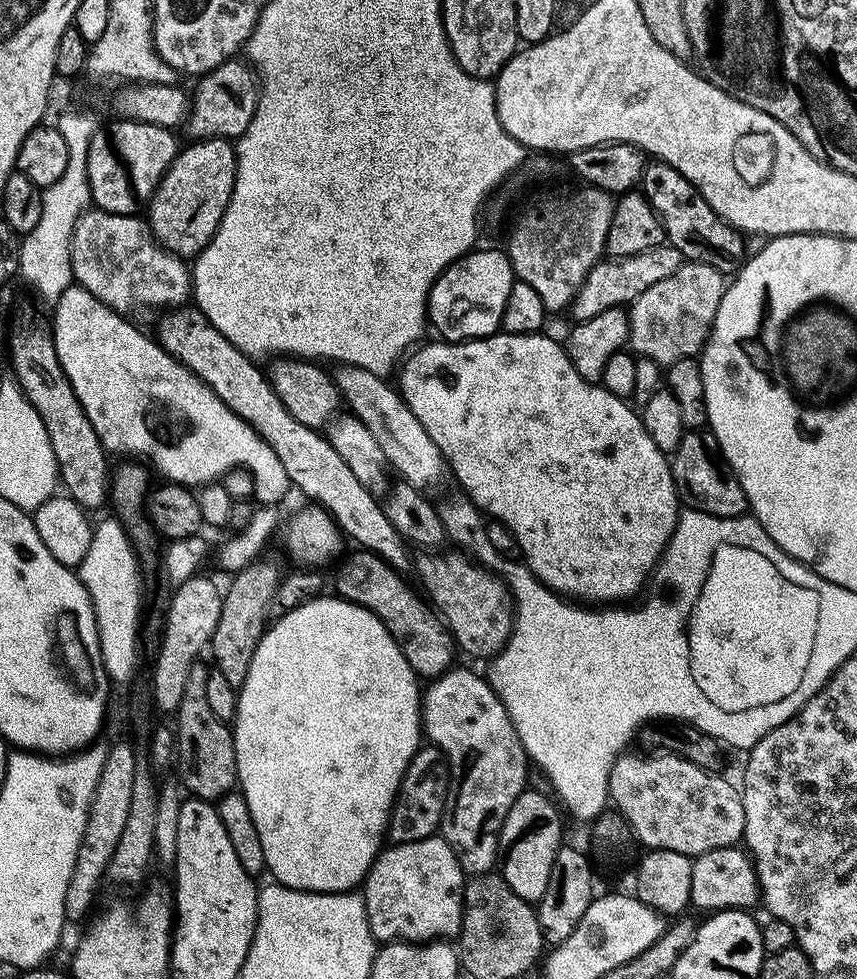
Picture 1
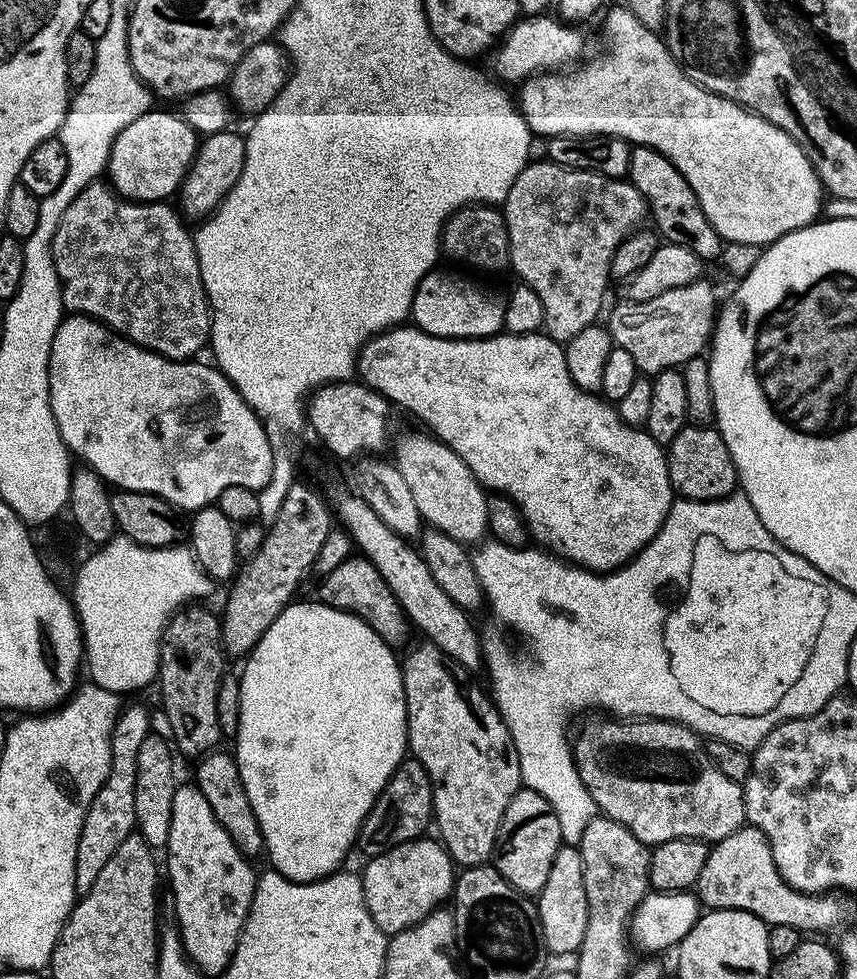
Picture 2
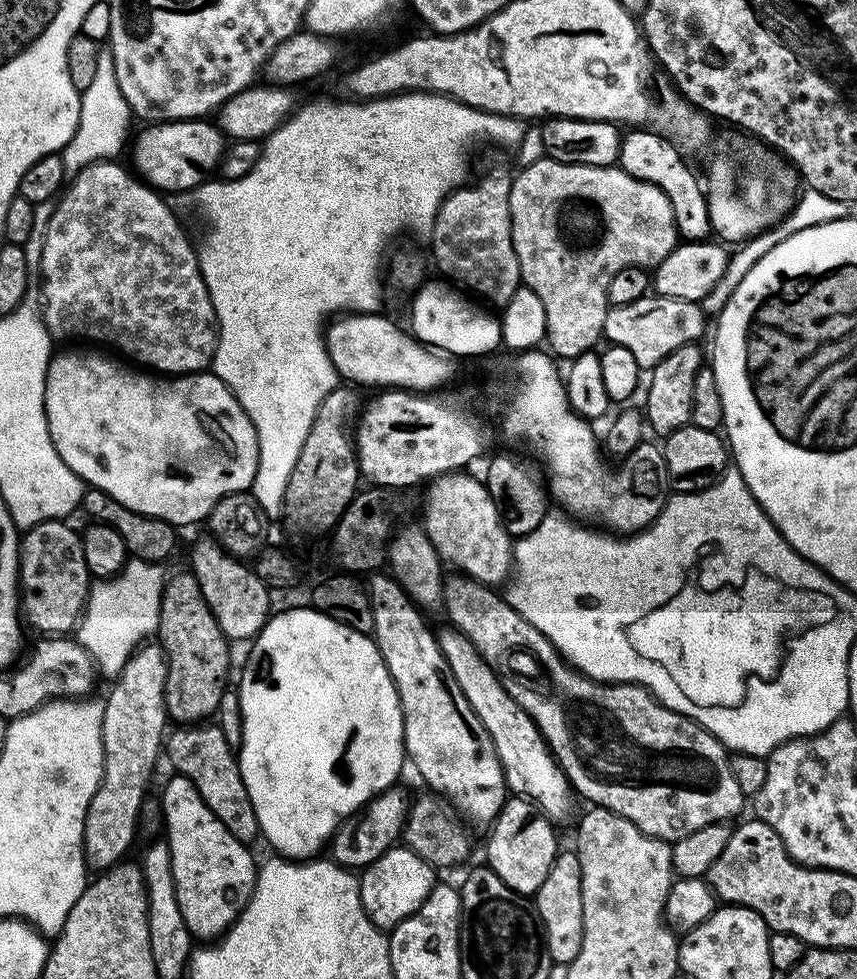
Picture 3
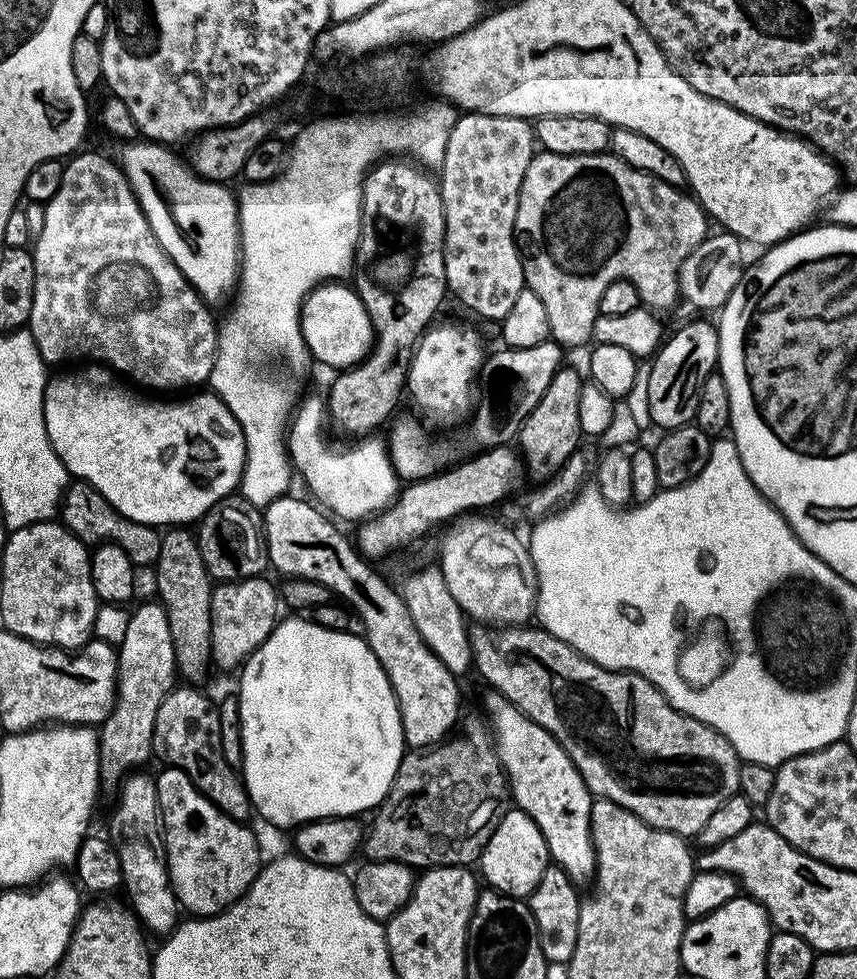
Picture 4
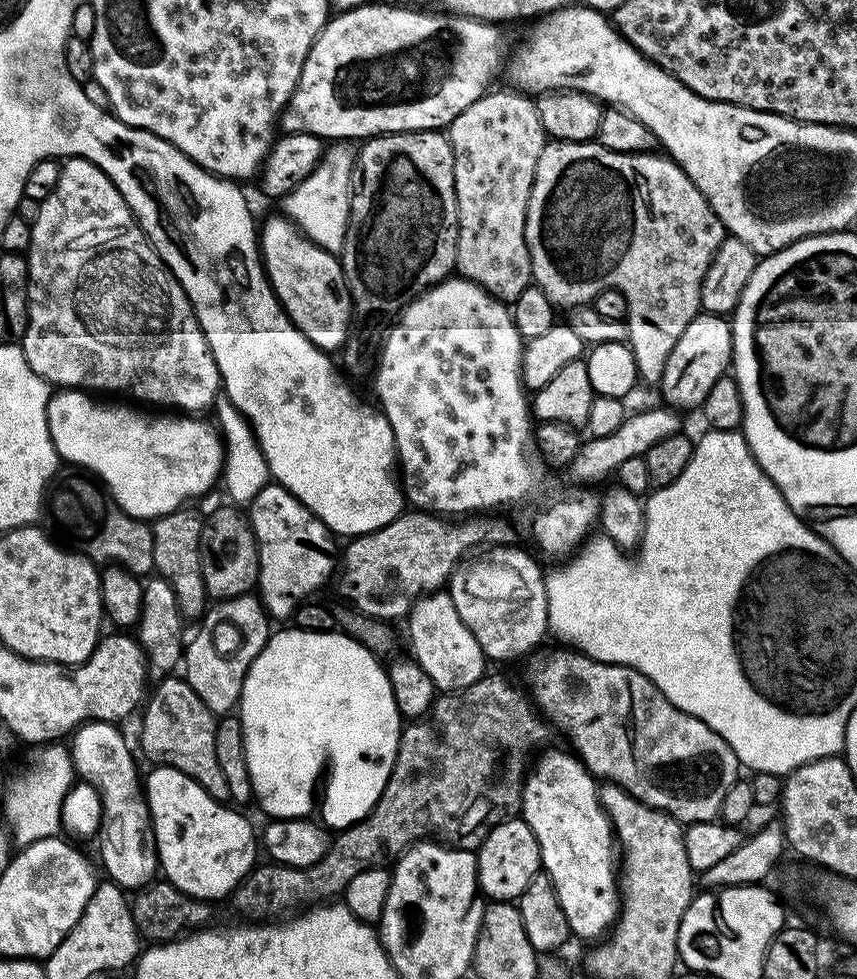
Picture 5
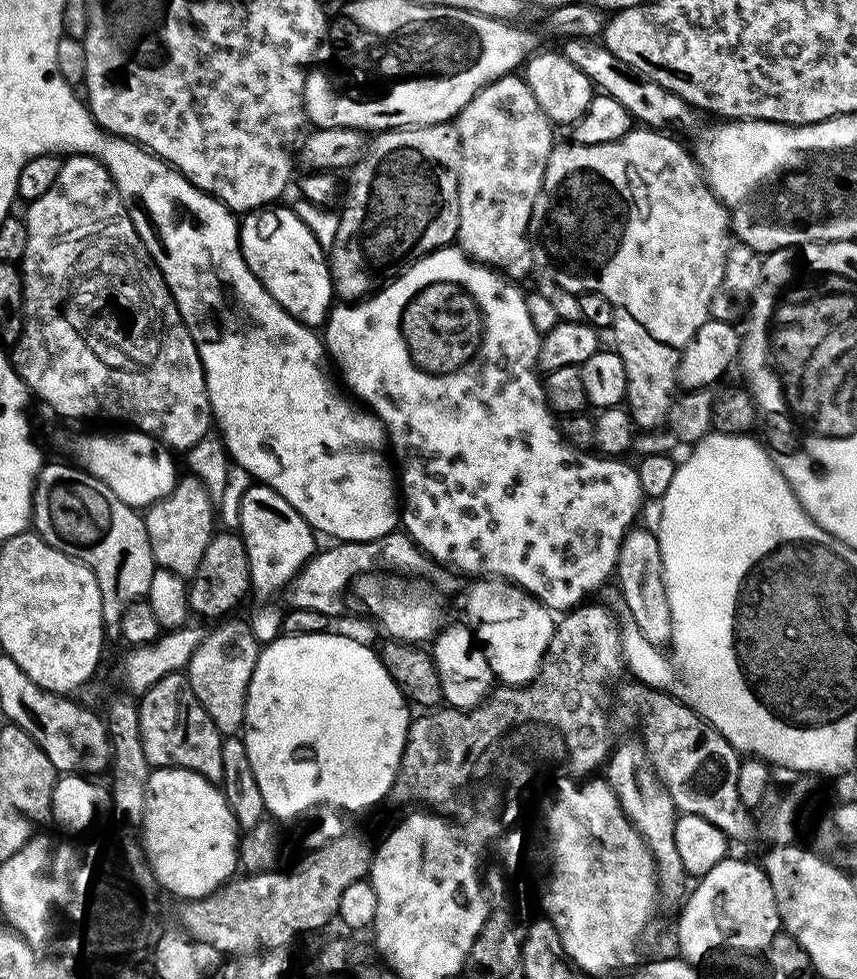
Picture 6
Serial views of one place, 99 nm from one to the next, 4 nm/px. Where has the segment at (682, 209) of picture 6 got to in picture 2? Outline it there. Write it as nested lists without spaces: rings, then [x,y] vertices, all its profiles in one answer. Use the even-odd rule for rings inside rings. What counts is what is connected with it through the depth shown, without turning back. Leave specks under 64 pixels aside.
[[[529,162],[522,170],[522,174],[518,174],[518,178],[514,178],[514,186],[510,186],[510,194],[504,199],[502,211],[508,231],[508,259],[511,271],[514,270],[520,275],[518,277],[519,283],[525,284],[530,290],[534,290],[534,294],[538,294],[538,299],[542,301],[542,314],[544,315],[543,331],[557,344],[564,346],[567,345],[569,340],[573,340],[578,334],[582,334],[582,330],[586,330],[592,324],[597,323],[598,317],[596,315],[599,314],[600,307],[604,304],[604,291],[607,290],[608,284],[610,285],[610,262],[614,258],[616,248],[627,236],[633,235],[643,225],[640,223],[646,220],[649,210],[642,194],[627,179],[615,180],[609,176],[600,176],[596,172],[564,168],[561,164],[551,162],[543,163]]]

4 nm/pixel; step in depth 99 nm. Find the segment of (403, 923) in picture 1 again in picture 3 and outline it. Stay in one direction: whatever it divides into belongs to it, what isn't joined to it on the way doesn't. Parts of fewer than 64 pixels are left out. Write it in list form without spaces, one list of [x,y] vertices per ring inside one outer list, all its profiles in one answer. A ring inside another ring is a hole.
[[[394,846],[359,873],[360,901],[374,926],[381,930],[398,927],[423,906],[438,883],[437,869],[427,864],[407,846]]]

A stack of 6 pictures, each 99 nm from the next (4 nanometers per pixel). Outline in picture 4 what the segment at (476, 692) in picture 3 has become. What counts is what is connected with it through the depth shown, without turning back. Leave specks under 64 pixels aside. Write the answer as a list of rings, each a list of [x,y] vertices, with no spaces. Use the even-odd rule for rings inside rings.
[[[488,690],[484,696],[484,712],[492,723],[490,736],[494,741],[500,767],[512,790],[512,800],[519,811],[529,818],[542,830],[542,838],[546,838],[548,855],[554,861],[555,867],[561,868],[574,882],[591,881],[596,870],[596,851],[592,845],[592,827],[590,826],[590,810],[593,795],[589,792],[582,774],[570,762],[566,750],[542,726],[538,726],[522,710],[518,710],[504,695],[495,690]]]

